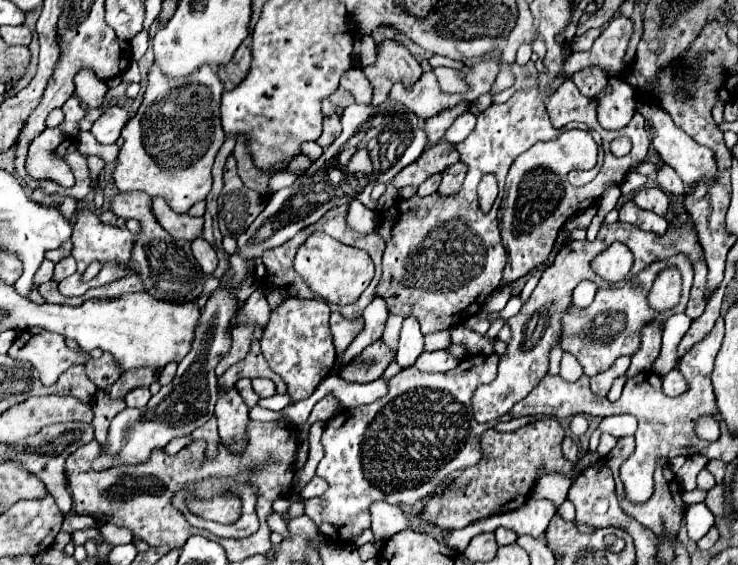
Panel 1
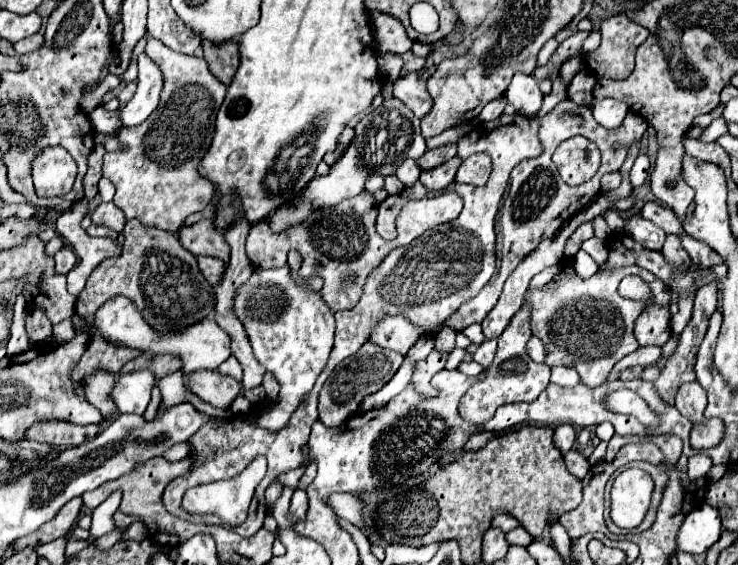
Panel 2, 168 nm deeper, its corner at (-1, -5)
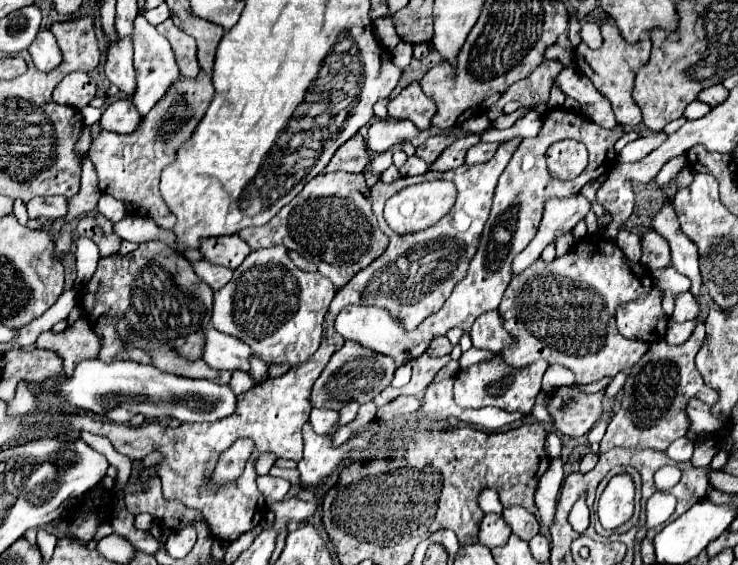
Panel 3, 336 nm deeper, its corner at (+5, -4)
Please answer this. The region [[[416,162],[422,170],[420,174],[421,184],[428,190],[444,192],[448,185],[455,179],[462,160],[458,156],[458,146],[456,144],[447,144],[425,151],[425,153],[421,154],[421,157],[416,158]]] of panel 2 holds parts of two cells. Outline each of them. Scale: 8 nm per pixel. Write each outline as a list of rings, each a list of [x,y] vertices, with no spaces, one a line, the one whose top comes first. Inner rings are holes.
[[[447,144],[425,151],[425,153],[421,154],[421,157],[416,158],[416,162],[418,167],[425,171],[434,169],[434,167],[438,167],[456,156],[458,156],[458,146],[456,144]]]
[[[456,156],[449,159],[449,161],[445,161],[442,165],[434,167],[434,169],[422,171],[420,174],[421,184],[428,190],[444,192],[455,179],[461,163],[461,157]]]

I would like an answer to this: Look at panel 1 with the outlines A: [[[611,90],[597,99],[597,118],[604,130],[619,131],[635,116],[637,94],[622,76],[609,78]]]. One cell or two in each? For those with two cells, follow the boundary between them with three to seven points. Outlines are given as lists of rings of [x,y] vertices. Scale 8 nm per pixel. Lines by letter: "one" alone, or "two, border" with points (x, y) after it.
A: one

